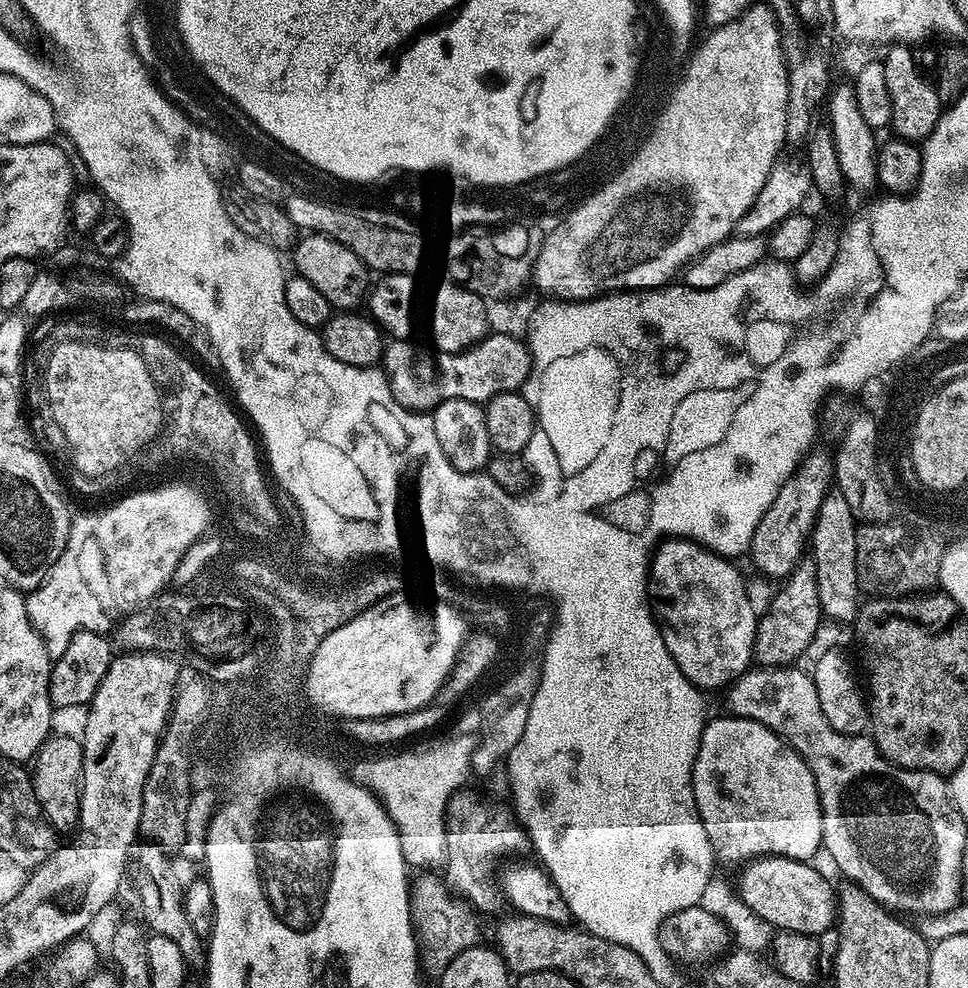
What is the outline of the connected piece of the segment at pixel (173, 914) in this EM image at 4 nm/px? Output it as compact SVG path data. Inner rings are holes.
M137 842L132 845L128 855L128 872L130 880L136 883L136 896L140 899L140 908L144 911L143 923L157 936L170 938L170 942L178 942L178 950L182 950L185 958L203 957L206 944L201 933L194 930L186 918L184 909L184 889L186 877L176 869L176 864L167 856L165 849L155 842Z

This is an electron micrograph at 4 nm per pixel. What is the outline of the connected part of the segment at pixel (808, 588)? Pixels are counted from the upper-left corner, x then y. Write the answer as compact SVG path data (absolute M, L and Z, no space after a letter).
M811 552L800 556L794 570L780 587L756 623L753 657L761 667L789 667L797 663L815 638L824 616L818 598L817 566Z

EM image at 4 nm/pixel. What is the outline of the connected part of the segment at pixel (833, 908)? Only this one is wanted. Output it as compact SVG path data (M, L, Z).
M761 856L749 860L739 869L739 896L754 914L764 918L774 929L819 937L820 932L826 931L831 924L833 927L837 919L838 896L834 888L832 892L831 882L812 866L785 856Z

